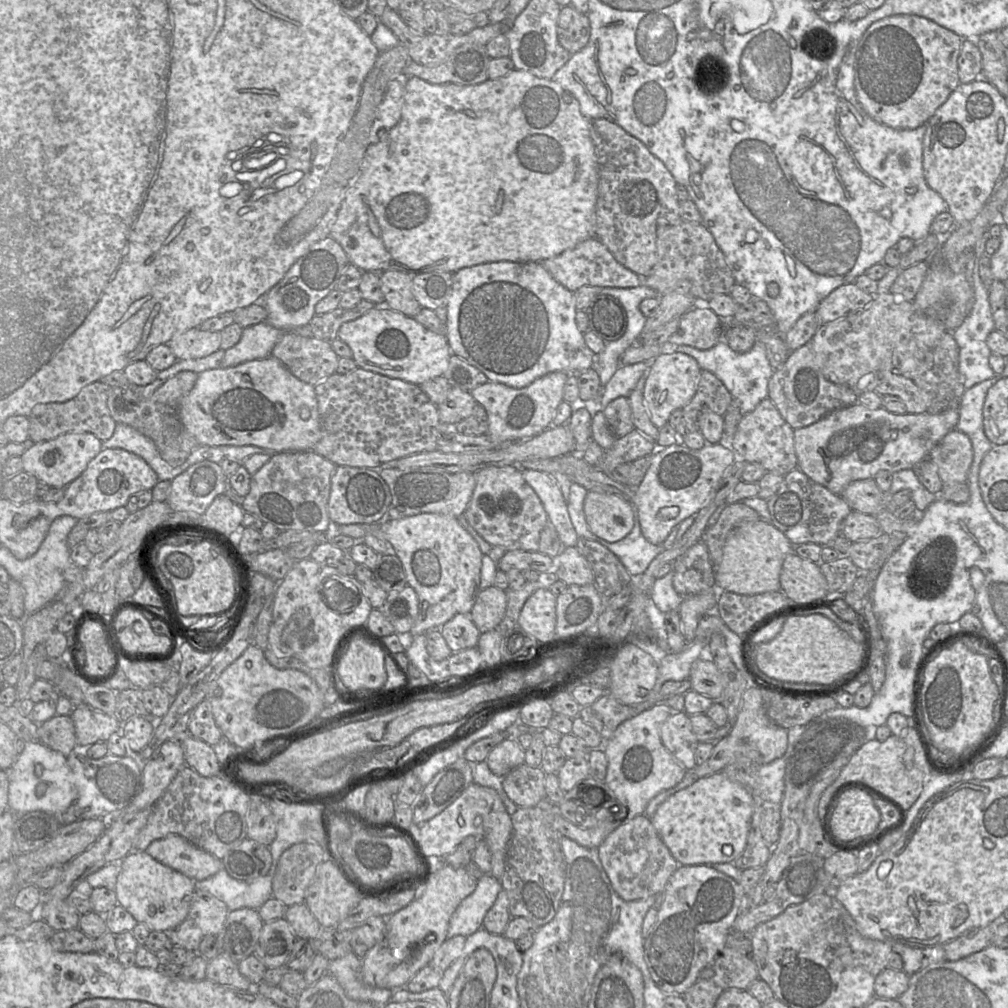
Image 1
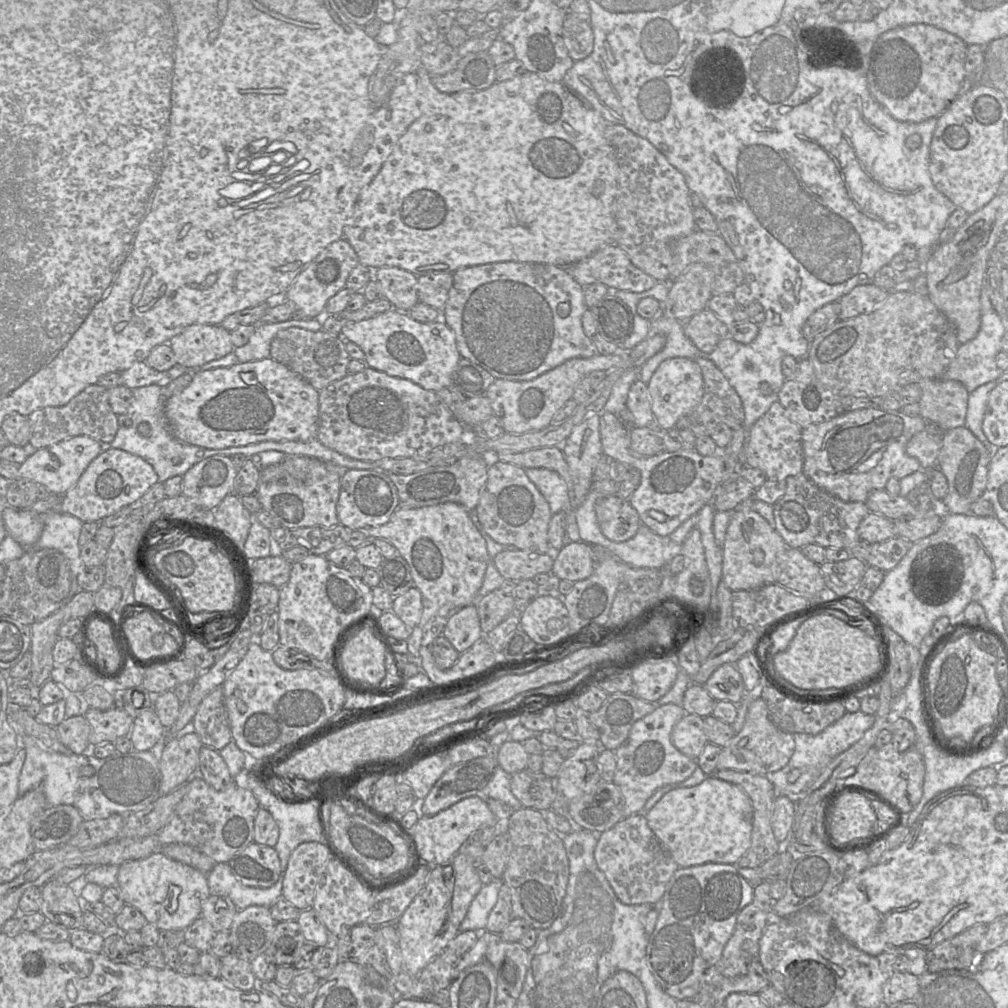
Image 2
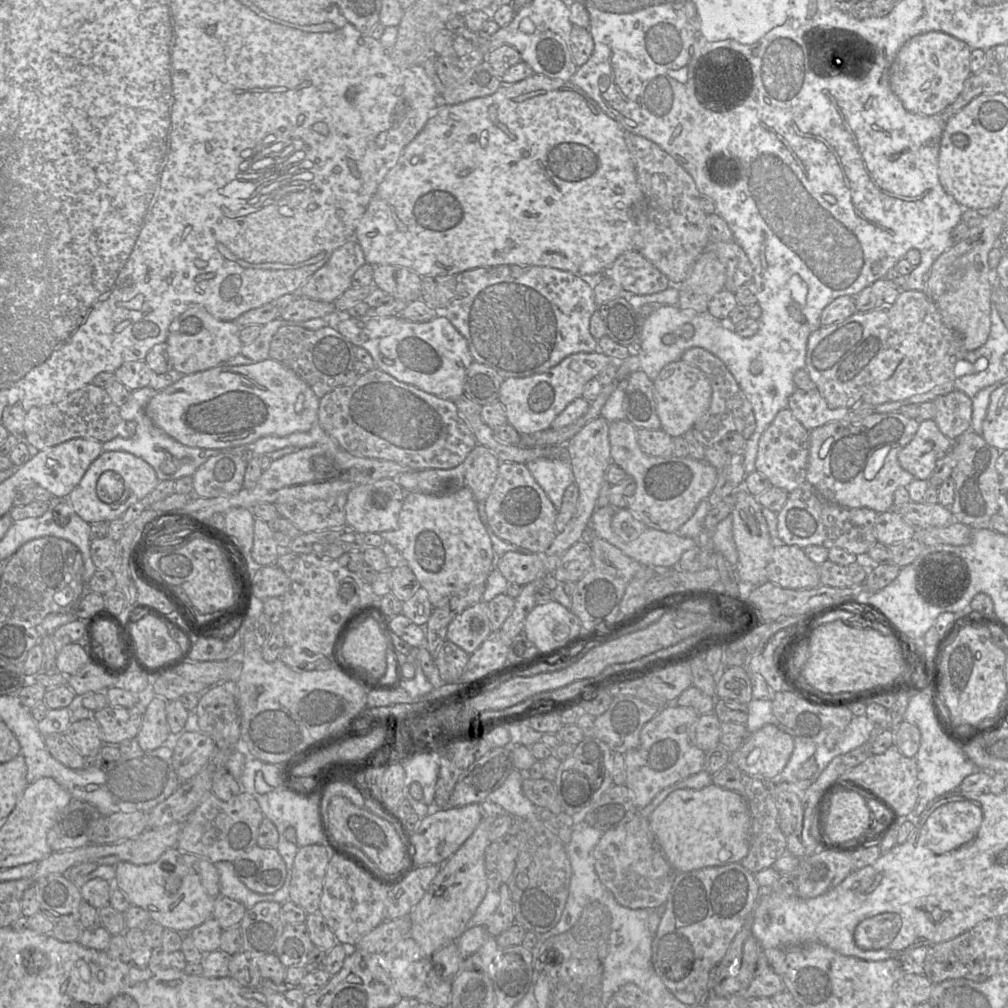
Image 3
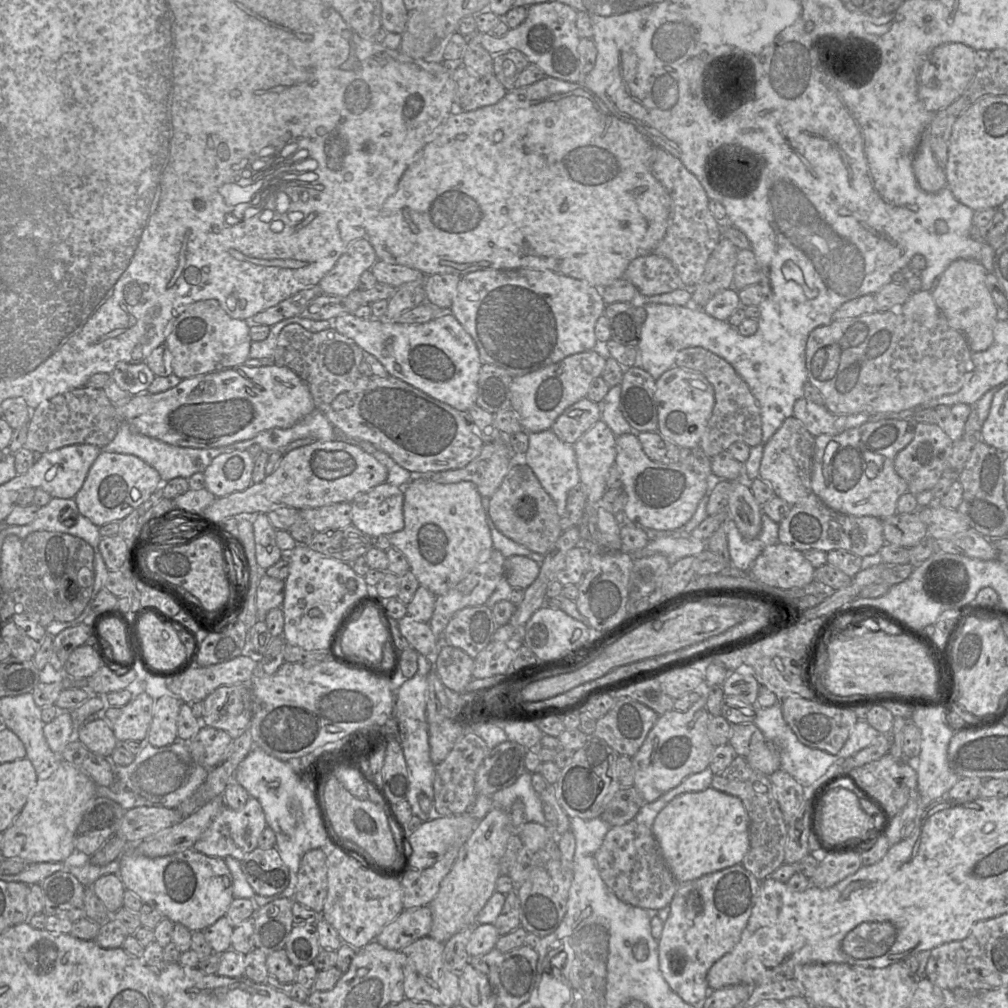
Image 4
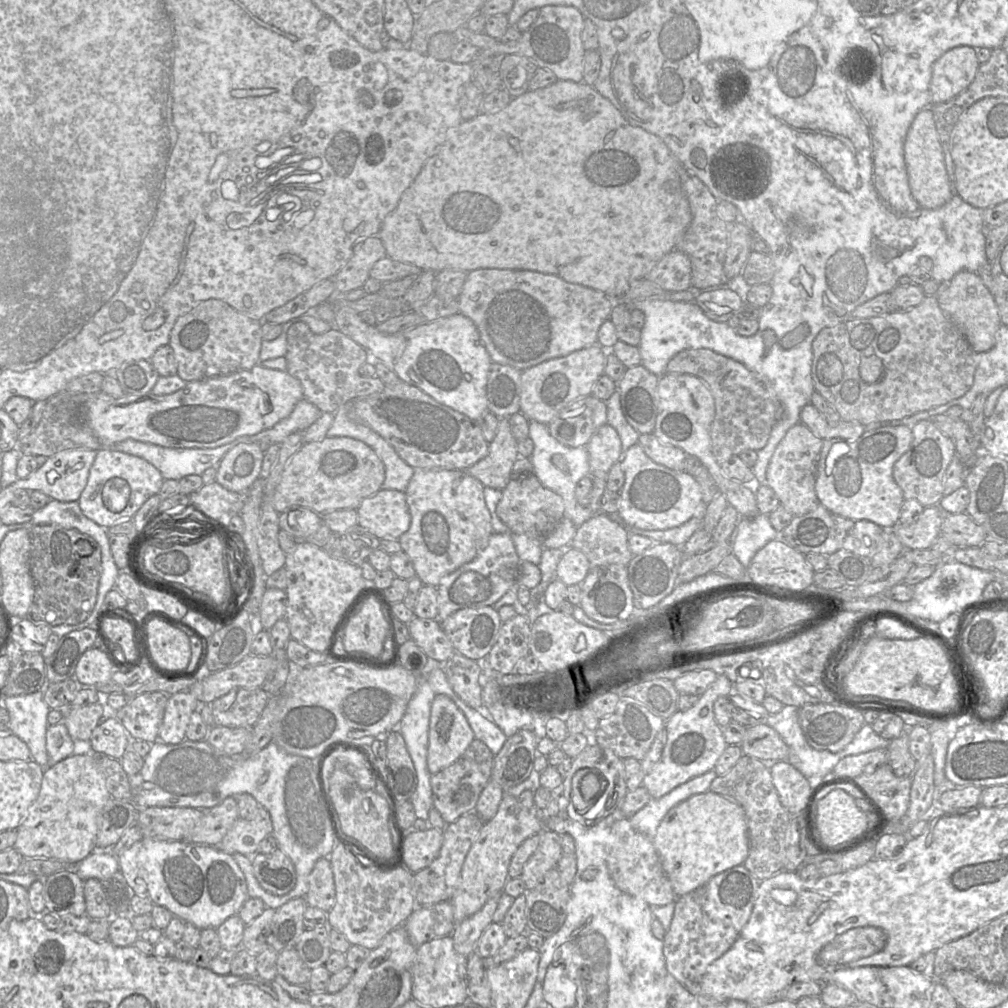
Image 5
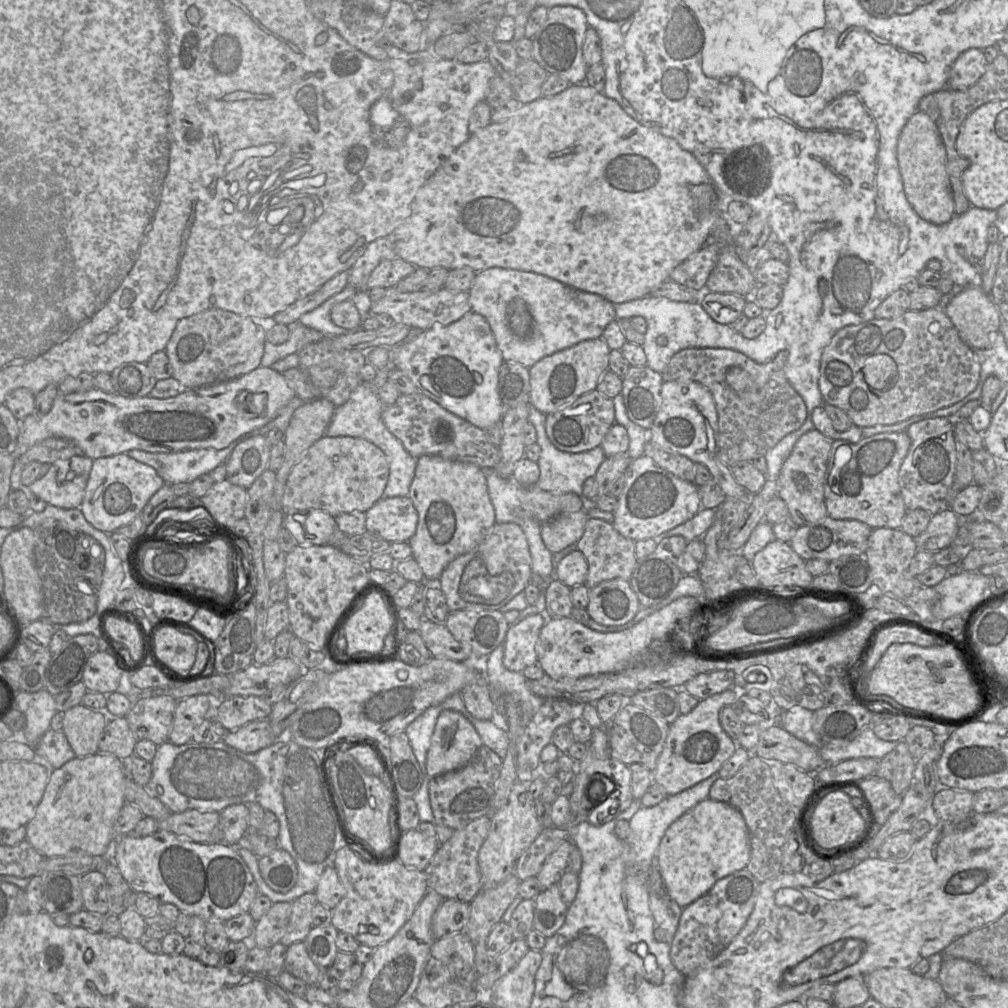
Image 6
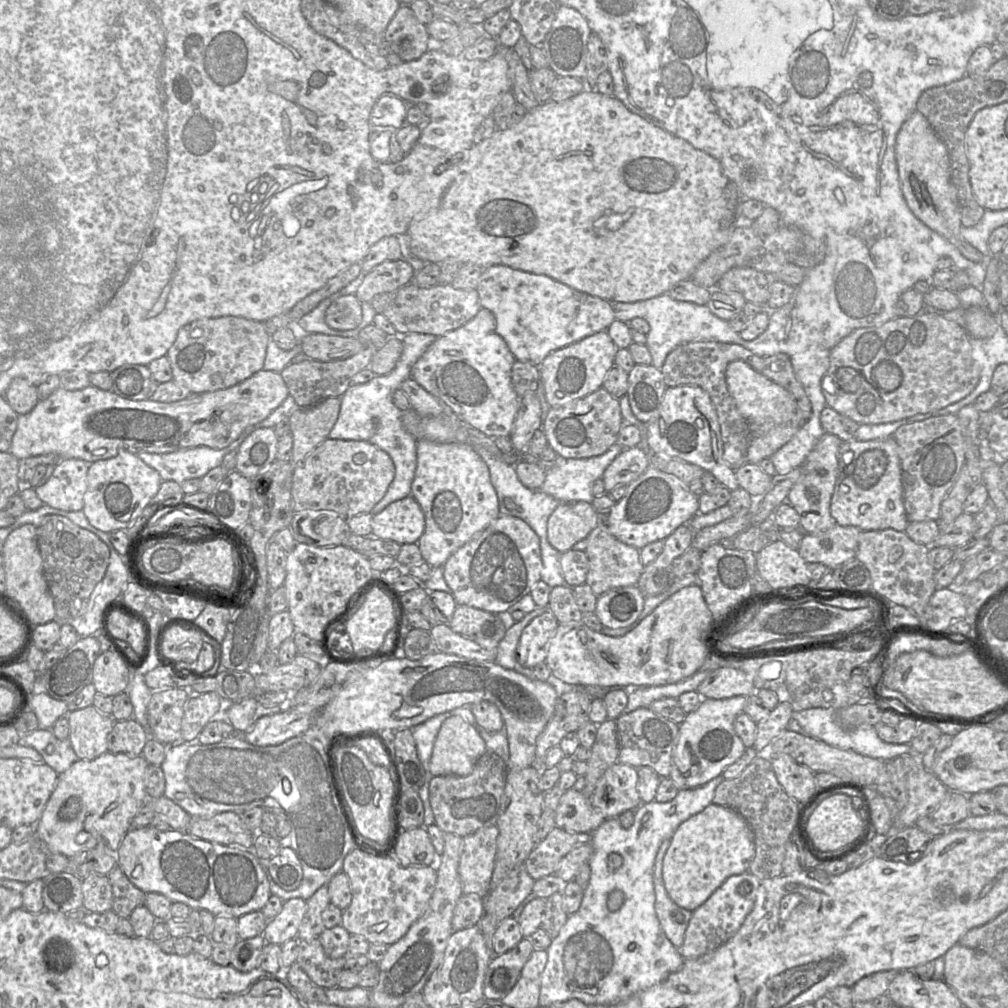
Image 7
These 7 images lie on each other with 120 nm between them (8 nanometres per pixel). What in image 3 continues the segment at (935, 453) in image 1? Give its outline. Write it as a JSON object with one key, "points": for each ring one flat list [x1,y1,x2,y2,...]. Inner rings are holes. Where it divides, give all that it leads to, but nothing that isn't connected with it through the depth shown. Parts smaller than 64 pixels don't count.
{"points":[[973,430,965,431,952,442,951,452,954,455,955,467,951,477,955,482,955,498,950,510,956,521,972,529,990,528,991,518,1000,513,999,475,996,462,1001,451,989,445]]}

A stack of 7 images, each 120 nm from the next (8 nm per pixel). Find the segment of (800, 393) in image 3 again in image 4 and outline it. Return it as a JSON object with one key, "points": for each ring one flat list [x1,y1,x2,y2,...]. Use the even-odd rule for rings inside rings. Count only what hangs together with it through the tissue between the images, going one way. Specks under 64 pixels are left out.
{"points":[[806,397,800,398,794,404,793,416,799,419,813,435,836,435,846,429,858,427,870,420,866,414,836,415,824,405,816,404]]}

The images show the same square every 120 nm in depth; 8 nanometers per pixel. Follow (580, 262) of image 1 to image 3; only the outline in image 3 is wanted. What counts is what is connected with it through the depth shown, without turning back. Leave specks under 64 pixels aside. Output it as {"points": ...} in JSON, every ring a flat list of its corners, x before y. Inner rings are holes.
{"points":[[636,250,618,256,602,276,616,281,624,291,637,295,661,292,671,285,667,276]]}

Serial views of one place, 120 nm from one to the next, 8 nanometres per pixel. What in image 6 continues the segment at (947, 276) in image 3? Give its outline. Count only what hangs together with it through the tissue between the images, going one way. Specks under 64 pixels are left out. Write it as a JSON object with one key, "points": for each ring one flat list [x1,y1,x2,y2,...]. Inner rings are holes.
{"points":[[979,285,964,287,945,307,945,313,957,329,961,339,973,350,991,346,992,338,1000,330,1001,315,990,297]]}

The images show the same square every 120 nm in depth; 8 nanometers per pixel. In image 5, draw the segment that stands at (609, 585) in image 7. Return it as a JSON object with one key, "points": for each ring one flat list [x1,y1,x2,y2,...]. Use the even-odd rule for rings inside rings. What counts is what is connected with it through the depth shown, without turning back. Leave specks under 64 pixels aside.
{"points":[[599,512,577,527,570,546,586,555,589,560,590,569,611,564,628,565,633,557,628,548,629,536,630,534,625,528,612,521,606,513]]}

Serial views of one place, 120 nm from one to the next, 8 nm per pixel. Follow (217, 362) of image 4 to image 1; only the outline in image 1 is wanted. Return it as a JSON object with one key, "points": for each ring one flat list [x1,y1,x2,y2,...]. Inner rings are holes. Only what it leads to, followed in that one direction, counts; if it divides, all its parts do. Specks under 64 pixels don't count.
{"points":[[192,328,167,343,177,360,201,359,218,351,221,346,220,332]]}

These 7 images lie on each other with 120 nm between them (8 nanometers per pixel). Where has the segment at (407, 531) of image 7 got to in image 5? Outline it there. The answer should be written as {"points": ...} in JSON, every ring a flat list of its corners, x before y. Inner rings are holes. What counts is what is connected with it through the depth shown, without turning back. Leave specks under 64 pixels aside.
{"points":[[381,488,364,499,356,510,358,525,378,539,398,539,410,527,405,492]]}

